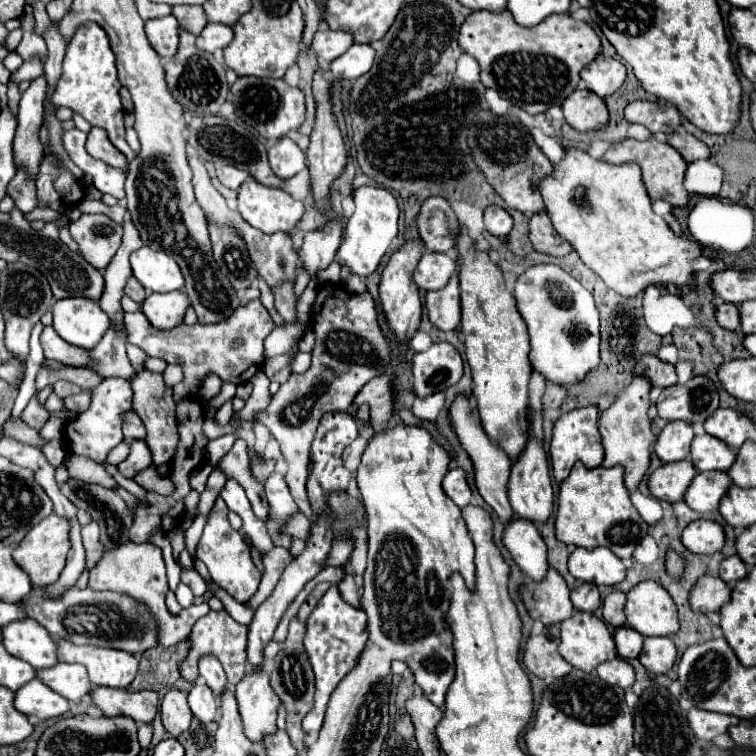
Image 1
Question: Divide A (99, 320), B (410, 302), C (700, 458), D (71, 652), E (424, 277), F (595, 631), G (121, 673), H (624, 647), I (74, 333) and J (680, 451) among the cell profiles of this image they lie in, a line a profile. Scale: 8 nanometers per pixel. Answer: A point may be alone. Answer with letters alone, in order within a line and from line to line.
A I
B
C
D G
E
F
H
J

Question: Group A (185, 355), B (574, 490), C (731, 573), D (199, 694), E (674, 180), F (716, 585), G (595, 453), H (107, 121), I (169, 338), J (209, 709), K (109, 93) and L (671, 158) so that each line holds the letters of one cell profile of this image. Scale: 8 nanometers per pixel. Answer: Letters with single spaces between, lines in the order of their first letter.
A I
B
C
D J
E L
F
G
H K

